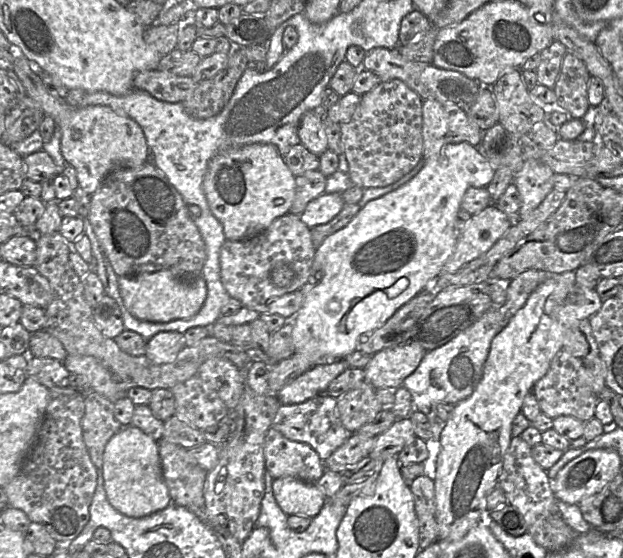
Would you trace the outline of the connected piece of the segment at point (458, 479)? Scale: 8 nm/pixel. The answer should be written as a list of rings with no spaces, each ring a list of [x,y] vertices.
[[[573,272],[550,276],[529,295],[524,306],[493,338],[482,377],[473,394],[457,404],[439,438],[439,453],[435,469],[435,504],[439,540],[458,541],[481,521],[486,523],[486,498],[497,486],[505,454],[512,440],[512,424],[521,411],[525,397],[549,370],[553,358],[561,351],[568,329],[584,319],[590,319],[603,300],[595,290],[575,283]]]

